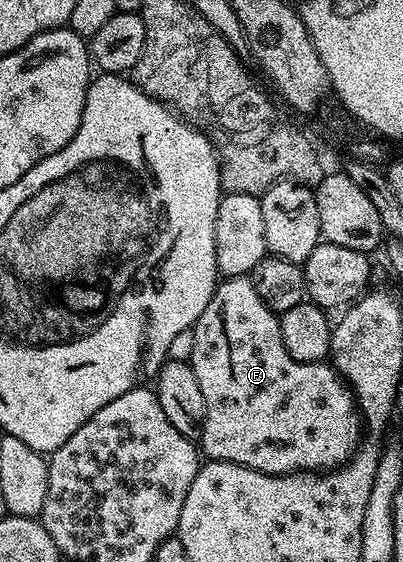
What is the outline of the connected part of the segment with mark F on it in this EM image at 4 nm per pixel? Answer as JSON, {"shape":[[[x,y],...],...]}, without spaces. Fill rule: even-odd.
{"shape":[[[229,275],[217,282],[216,291],[210,297],[210,305],[206,305],[206,309],[202,309],[202,317],[198,317],[192,332],[194,333],[194,353],[190,362],[194,369],[194,377],[198,377],[198,386],[202,388],[202,398],[206,401],[206,417],[204,418],[204,428],[200,430],[198,436],[198,447],[209,460],[218,463],[237,463],[271,475],[295,475],[301,471],[323,473],[343,467],[346,460],[360,446],[362,420],[360,408],[356,405],[356,396],[352,394],[351,387],[344,382],[341,375],[336,374],[336,369],[331,362],[303,363],[294,361],[294,357],[290,357],[290,353],[286,353],[286,345],[282,345],[282,329],[277,312],[269,309],[266,301],[262,301],[262,297],[258,297],[248,275]]]}

